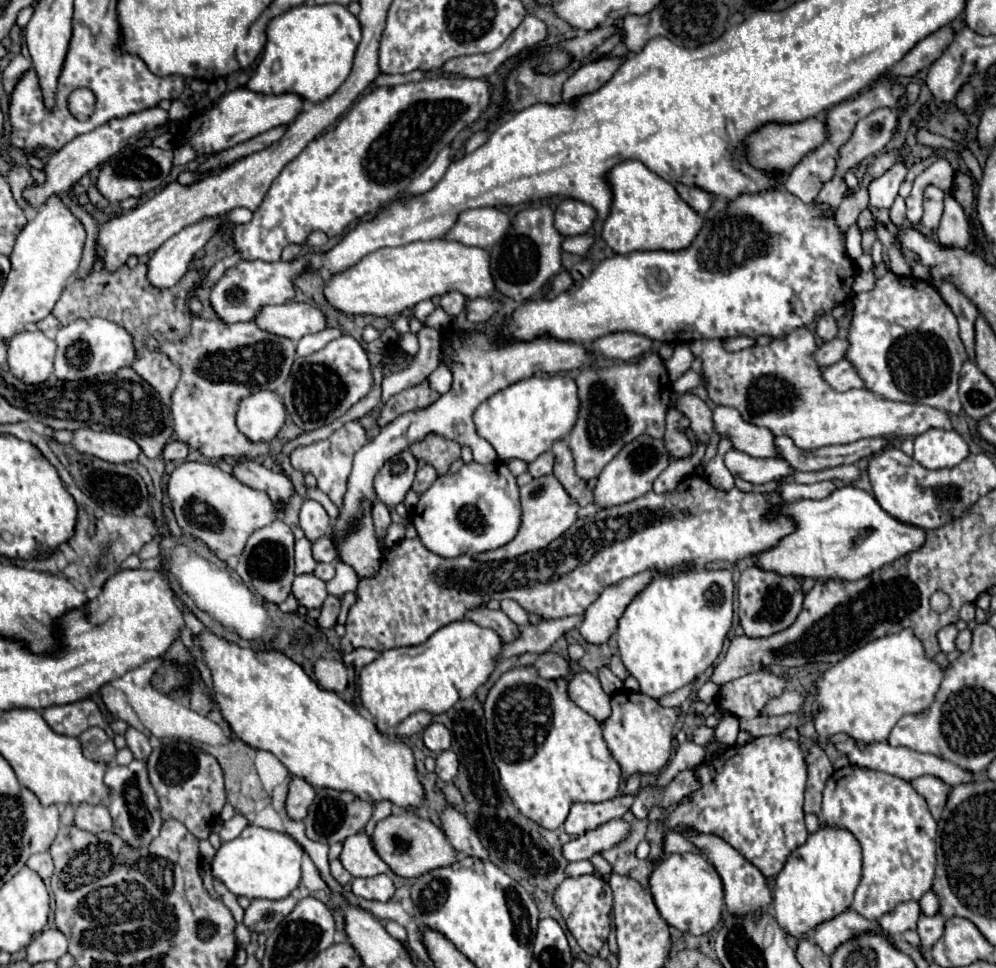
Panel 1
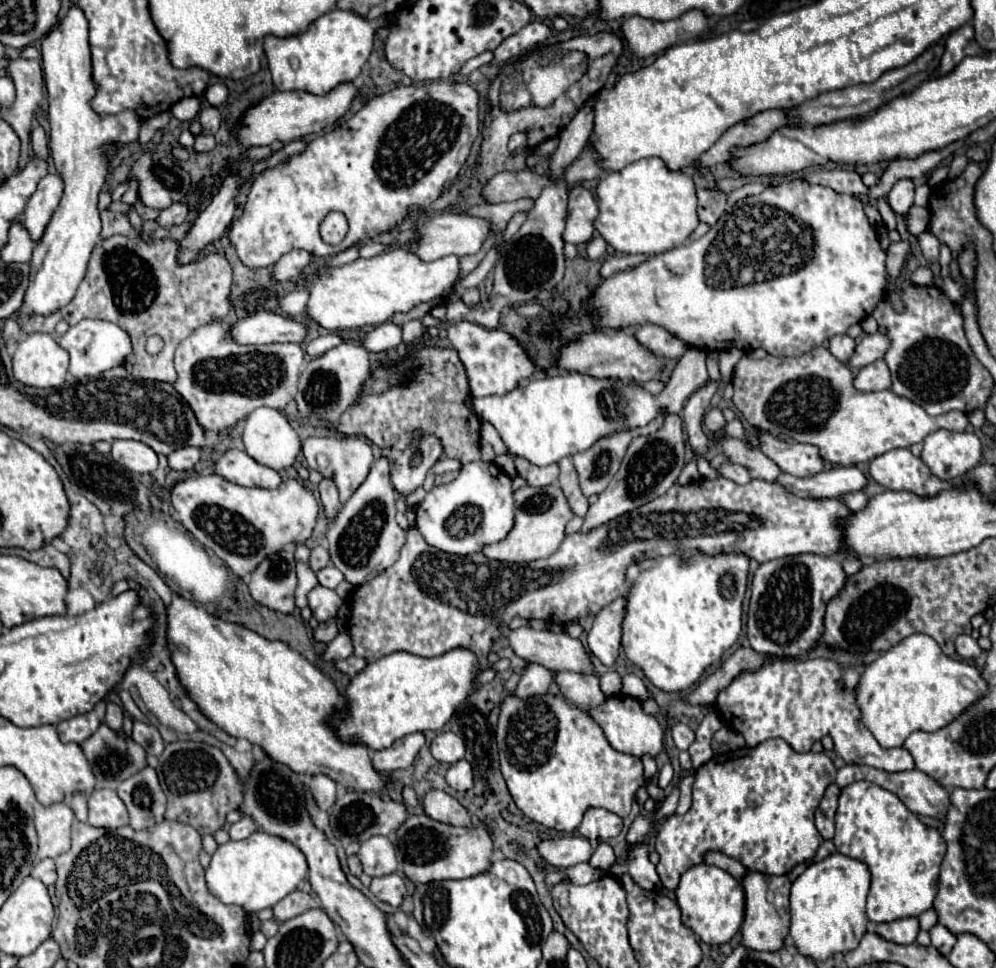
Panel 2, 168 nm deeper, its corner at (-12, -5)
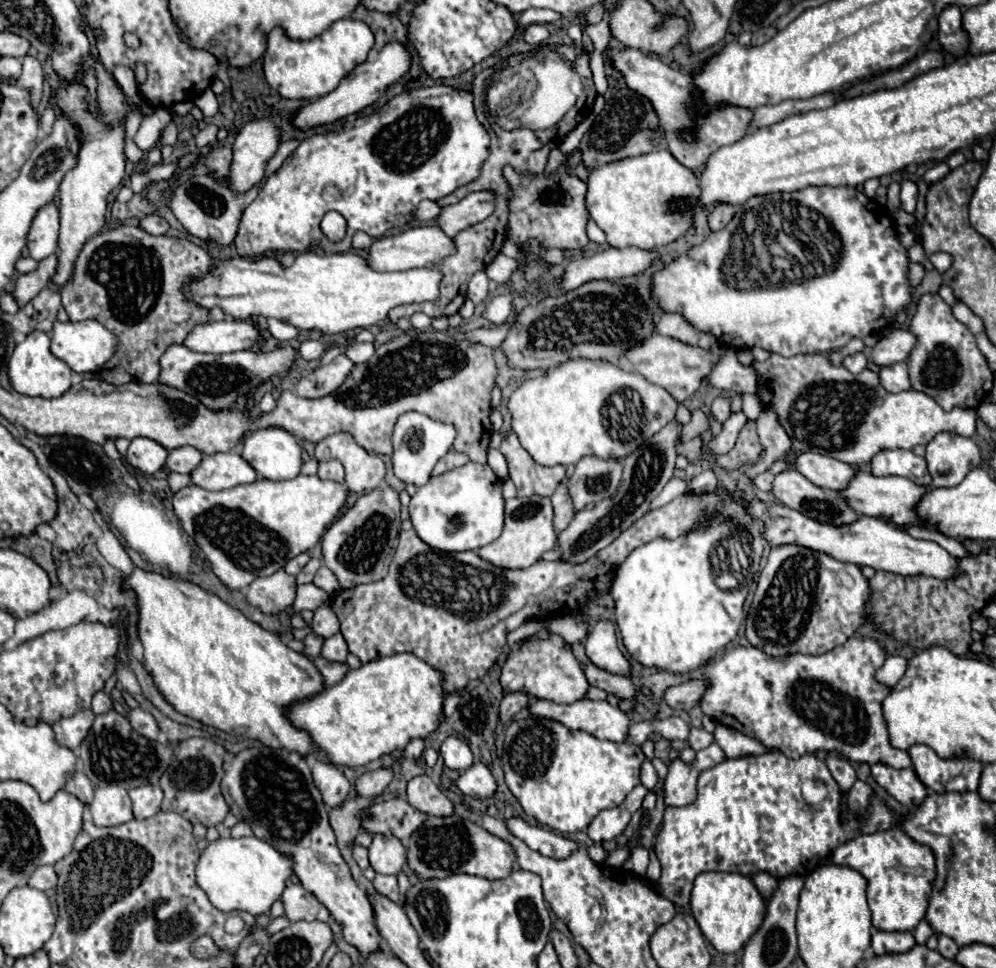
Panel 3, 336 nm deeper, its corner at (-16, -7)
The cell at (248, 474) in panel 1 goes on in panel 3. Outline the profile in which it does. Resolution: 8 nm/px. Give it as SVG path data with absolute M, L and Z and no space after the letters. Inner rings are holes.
M236 451L208 455L192 471L194 485L200 485L208 491L232 489L236 485L254 483L256 479L258 479L258 473L254 471L254 467Z

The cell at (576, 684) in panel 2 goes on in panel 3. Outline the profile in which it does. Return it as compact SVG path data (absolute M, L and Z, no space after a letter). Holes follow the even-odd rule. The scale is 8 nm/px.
M552 635L548 641L528 641L518 651L512 651L502 667L500 683L504 693L526 691L538 699L550 699L554 703L574 703L584 699L590 689L580 663L572 651L564 649L564 639L560 635Z

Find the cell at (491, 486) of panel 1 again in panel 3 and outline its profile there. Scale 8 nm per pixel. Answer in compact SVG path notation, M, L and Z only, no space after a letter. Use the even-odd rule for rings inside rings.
M466 463L440 477L432 477L416 491L410 501L410 521L418 537L440 551L478 551L496 541L504 529L504 497L502 481L492 467L482 463Z

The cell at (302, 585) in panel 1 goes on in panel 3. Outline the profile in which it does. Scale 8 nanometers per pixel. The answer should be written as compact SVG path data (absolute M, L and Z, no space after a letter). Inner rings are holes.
M328 601L322 603L322 605L314 611L314 619L312 619L310 625L312 625L312 631L314 631L316 635L324 637L324 639L328 639L328 637L332 637L334 633L340 631L340 623L338 623L336 613L332 611L332 607L330 607Z

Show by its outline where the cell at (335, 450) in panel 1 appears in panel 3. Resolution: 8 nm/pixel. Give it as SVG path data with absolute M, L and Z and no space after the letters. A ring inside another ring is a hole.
M334 433L320 443L316 443L314 457L318 461L324 459L338 459L346 469L346 481L348 493L364 493L376 489L384 475L384 463L378 455L368 453L364 447L354 443L354 437L350 433Z

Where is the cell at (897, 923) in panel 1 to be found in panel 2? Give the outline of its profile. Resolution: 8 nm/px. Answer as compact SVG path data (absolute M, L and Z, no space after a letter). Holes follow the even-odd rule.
M908 917L904 921L890 921L890 923L880 923L874 927L874 933L884 937L886 941L898 943L898 945L910 945L916 941L916 935L920 931L918 919Z

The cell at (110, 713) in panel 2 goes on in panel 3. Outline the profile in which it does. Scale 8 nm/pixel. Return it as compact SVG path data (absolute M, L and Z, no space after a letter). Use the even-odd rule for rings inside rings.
M98 691L96 695L94 695L94 699L92 699L92 711L96 713L96 715L100 715L100 713L108 713L108 711L112 711L114 707L112 707L112 699L104 693L104 691Z

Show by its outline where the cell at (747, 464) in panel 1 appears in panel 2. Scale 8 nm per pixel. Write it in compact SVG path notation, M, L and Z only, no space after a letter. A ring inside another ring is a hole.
M836 467L820 473L820 477L806 477L806 479L784 473L784 477L780 477L778 483L798 497L840 499L842 495L864 491L868 479L858 467Z

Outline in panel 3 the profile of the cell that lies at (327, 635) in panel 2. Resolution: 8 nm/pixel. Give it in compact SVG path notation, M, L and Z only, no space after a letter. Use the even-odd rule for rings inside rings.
M308 635L306 639L304 639L304 655L306 657L318 657L320 655L320 651L322 651L322 643L324 643L324 639L320 639L320 635Z

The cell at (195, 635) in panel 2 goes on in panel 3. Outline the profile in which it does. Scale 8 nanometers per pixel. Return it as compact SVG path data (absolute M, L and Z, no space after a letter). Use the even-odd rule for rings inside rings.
M134 569L134 573L126 577L126 585L138 593L138 635L144 645L142 663L152 673L156 687L168 703L172 703L180 713L224 733L248 737L266 747L284 747L304 757L318 753L312 737L304 729L294 727L286 713L290 705L316 697L320 691L324 691L324 679L320 671L316 671L312 659L292 651L278 639L276 633L262 629L242 611L230 607L216 595L206 593L190 581L176 581L172 577Z

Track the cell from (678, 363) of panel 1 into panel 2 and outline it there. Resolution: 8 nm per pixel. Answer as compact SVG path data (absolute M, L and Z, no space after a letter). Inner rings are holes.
M688 349L674 367L664 391L658 395L618 379L596 379L592 375L572 371L556 377L530 379L508 395L470 399L470 403L476 415L480 413L482 421L496 427L512 455L526 457L530 463L544 467L558 463L562 457L586 451L602 437L644 427L660 413L680 413L686 399L710 381L704 359L706 353L702 349Z

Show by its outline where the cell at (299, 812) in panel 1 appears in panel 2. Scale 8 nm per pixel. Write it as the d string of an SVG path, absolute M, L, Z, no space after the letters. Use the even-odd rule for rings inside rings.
M314 775L310 781L310 791L312 791L318 807L324 811L328 811L336 803L336 795L338 795L336 781L332 781L326 775Z

